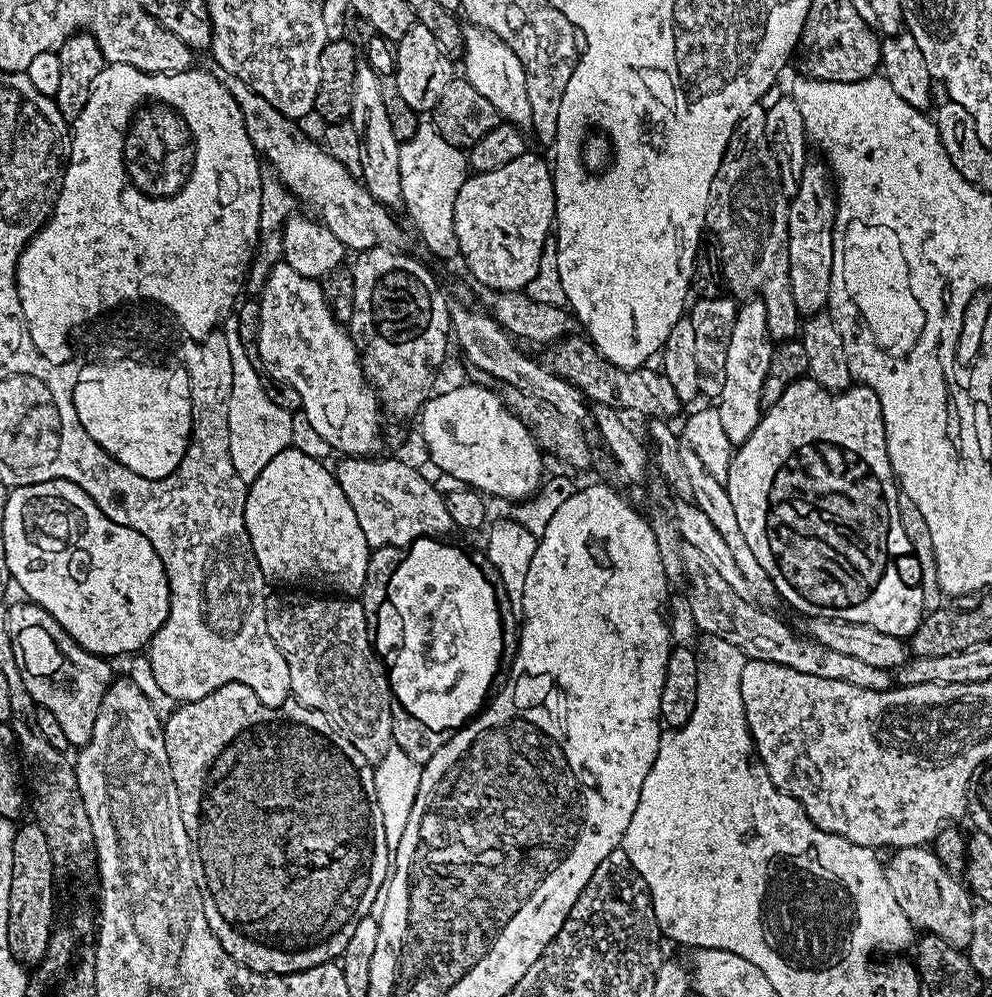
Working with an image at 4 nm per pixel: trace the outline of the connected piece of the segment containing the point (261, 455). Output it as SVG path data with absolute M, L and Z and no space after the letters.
M225 323L222 331L230 346L230 362L234 370L234 386L230 394L230 458L234 462L234 470L238 470L238 478L251 482L266 470L266 462L270 462L274 454L282 454L282 450L292 444L293 413L282 410L282 406L268 397L265 381L260 381L261 369L250 366L236 323Z

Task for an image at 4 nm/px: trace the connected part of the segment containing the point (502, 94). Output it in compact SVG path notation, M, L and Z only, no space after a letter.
M468 26L464 28L463 60L463 79L468 80L470 86L478 90L478 94L484 95L489 100L490 106L498 110L501 121L515 124L521 130L531 129L532 115L530 114L530 94L526 94L526 70L518 54L514 54L510 46L503 44L496 35L485 28Z

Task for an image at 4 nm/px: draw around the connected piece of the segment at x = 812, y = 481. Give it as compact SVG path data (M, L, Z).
M810 378L794 381L778 398L778 402L767 405L761 415L758 426L754 426L754 434L746 438L733 451L732 461L726 487L730 494L730 502L734 502L734 510L738 513L738 527L742 530L750 550L754 550L754 558L766 570L771 580L775 595L780 595L792 608L797 608L806 618L821 616L827 620L845 620L866 626L874 626L874 630L882 630L882 634L911 637L918 630L921 620L926 613L923 608L923 592L920 585L922 570L919 569L918 558L912 552L912 546L906 533L902 530L899 518L898 502L901 491L886 450L886 430L882 418L882 406L878 402L878 394L864 384L857 383L849 386L843 392L827 392L826 389Z

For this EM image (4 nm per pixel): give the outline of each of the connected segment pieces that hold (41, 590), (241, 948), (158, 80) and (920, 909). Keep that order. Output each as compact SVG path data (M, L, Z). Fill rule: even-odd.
M65 480L34 482L34 486L11 489L7 495L8 501L4 504L4 544L2 544L2 551L6 554L8 575L14 581L15 587L17 584L28 595L25 597L31 603L47 610L84 649L92 652L95 656L113 658L112 656L126 655L125 657L127 657L129 654L136 654L147 649L152 640L152 635L166 622L170 610L168 575L154 550L154 546L150 546L150 542L146 538L142 538L142 534L138 534L138 530L134 530L130 526L122 526L118 522L106 518L106 514L102 514L102 510L98 510L94 498L90 498L90 494L86 494L86 490L82 490L74 482L66 482Z
M227 684L206 694L206 698L181 703L165 719L164 725L164 741L177 787L182 822L186 826L186 834L192 843L194 856L210 897L211 906L205 907L204 913L210 922L210 930L214 930L218 942L222 942L222 950L226 950L230 958L234 958L251 972L266 972L274 976L305 972L319 964L339 961L346 950L346 942L350 942L360 919L373 911L372 903L375 900L377 903L378 893L385 887L390 876L390 849L386 826L382 822L382 810L378 810L376 768L373 761L368 760L366 754L362 754L362 750L358 750L354 742L347 740L318 710L295 702L289 702L282 708L271 708L264 704L258 693L245 684ZM225 752L228 764L221 762Z
M108 64L98 74L96 85L90 94L90 102L86 102L86 110L82 110L82 114L78 114L78 118L71 125L70 147L60 193L52 205L52 214L47 224L38 233L38 241L40 240L44 248L35 248L35 243L32 242L24 247L16 263L16 289L28 333L41 354L51 364L61 366L71 365L73 363L71 360L76 360L80 356L76 383L87 380L83 372L94 367L108 369L115 367L116 364L133 364L136 367L177 367L180 360L177 353L176 356L172 353L172 343L176 340L176 332L177 336L184 333L186 323L181 317L176 316L176 308L163 305L164 300L176 302L174 298L178 296L178 302L184 302L186 320L192 320L190 312L194 312L196 306L196 320L200 320L201 334L194 334L191 339L199 342L204 337L212 335L225 323L224 315L237 307L241 299L240 291L242 293L245 291L248 269L252 266L252 257L255 256L260 243L262 160L246 134L244 115L240 113L238 102L228 91L227 83L223 79L220 81L219 75L216 76L203 72L199 66L190 67L184 72L143 72L134 66Z
M931 847L897 848L891 855L886 860L884 877L886 882L890 882L890 891L898 906L902 906L902 914L906 914L913 929L942 938L942 942L948 942L955 948L967 949L974 911L974 900L969 889L952 877L955 875L944 867Z

